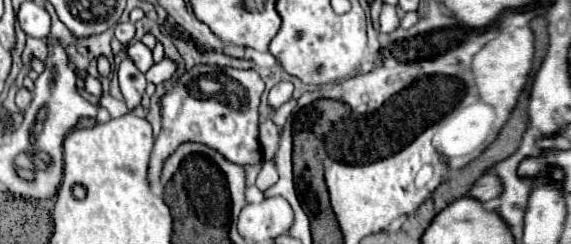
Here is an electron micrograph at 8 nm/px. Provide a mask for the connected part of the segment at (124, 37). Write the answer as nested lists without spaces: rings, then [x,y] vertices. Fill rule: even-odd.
[[[119,22],[115,24],[115,38],[125,44],[125,42],[131,42],[135,36],[135,24],[133,22]]]

